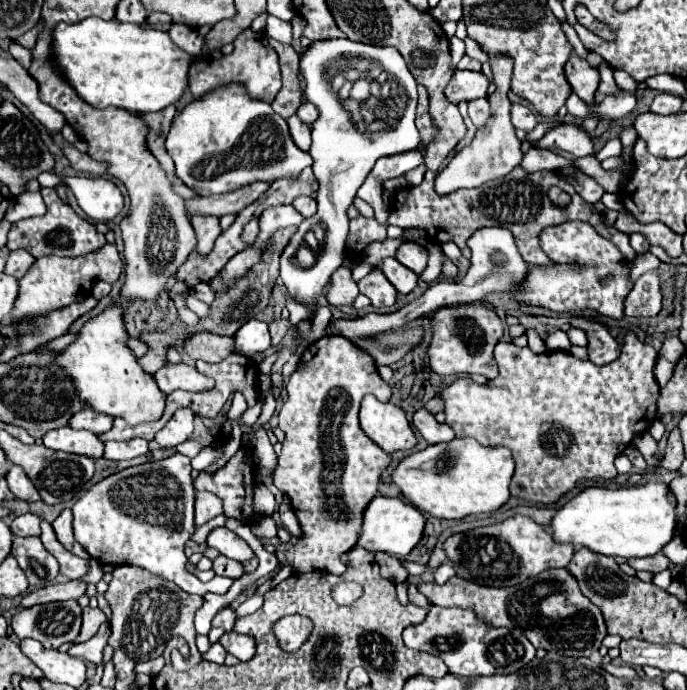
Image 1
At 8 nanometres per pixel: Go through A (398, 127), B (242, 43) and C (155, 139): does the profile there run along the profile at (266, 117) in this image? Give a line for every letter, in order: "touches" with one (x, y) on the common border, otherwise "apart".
A: touches (312, 158)
B: touches (244, 92)
C: touches (165, 145)

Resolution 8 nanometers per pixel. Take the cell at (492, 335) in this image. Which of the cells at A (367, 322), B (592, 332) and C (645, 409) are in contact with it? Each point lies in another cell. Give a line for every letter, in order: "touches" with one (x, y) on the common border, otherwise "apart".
A: touches (454, 306)
B: apart
C: touches (495, 361)

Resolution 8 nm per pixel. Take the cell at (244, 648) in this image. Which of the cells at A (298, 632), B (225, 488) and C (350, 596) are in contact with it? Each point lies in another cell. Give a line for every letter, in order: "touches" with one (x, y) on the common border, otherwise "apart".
A: apart
B: apart
C: apart

